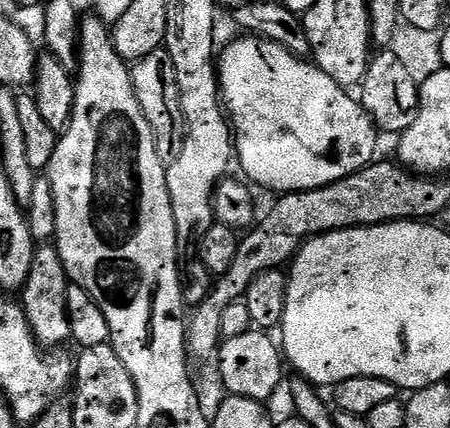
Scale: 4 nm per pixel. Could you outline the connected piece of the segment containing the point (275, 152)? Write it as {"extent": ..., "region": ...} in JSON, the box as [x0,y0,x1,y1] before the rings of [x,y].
{"extent":[217,36,381,195],"region":[[[254,36],[241,37],[245,38],[229,43],[224,50],[222,47],[217,69],[219,92],[233,131],[234,157],[237,166],[247,173],[248,183],[280,195],[293,194],[296,190],[328,186],[376,161],[375,149],[381,134],[358,97],[350,98],[347,95],[350,93],[314,61],[294,55],[275,42],[260,41]]]}

